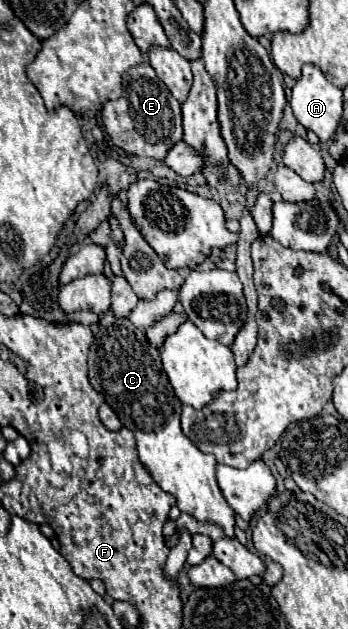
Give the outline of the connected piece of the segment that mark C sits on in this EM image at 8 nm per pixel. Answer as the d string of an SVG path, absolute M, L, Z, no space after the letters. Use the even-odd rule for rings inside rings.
M106 314L100 320L100 330L96 334L96 340L88 354L88 368L90 368L90 380L98 392L104 394L110 408L120 416L120 422L130 428L136 436L138 444L138 456L144 468L150 472L154 482L164 490L170 492L178 508L198 522L212 522L216 524L228 538L234 538L234 510L226 504L218 484L216 484L216 458L212 454L200 452L180 430L180 400L176 398L168 376L162 370L160 352L148 344L148 338L142 330L138 330L128 318L118 318L114 314Z

